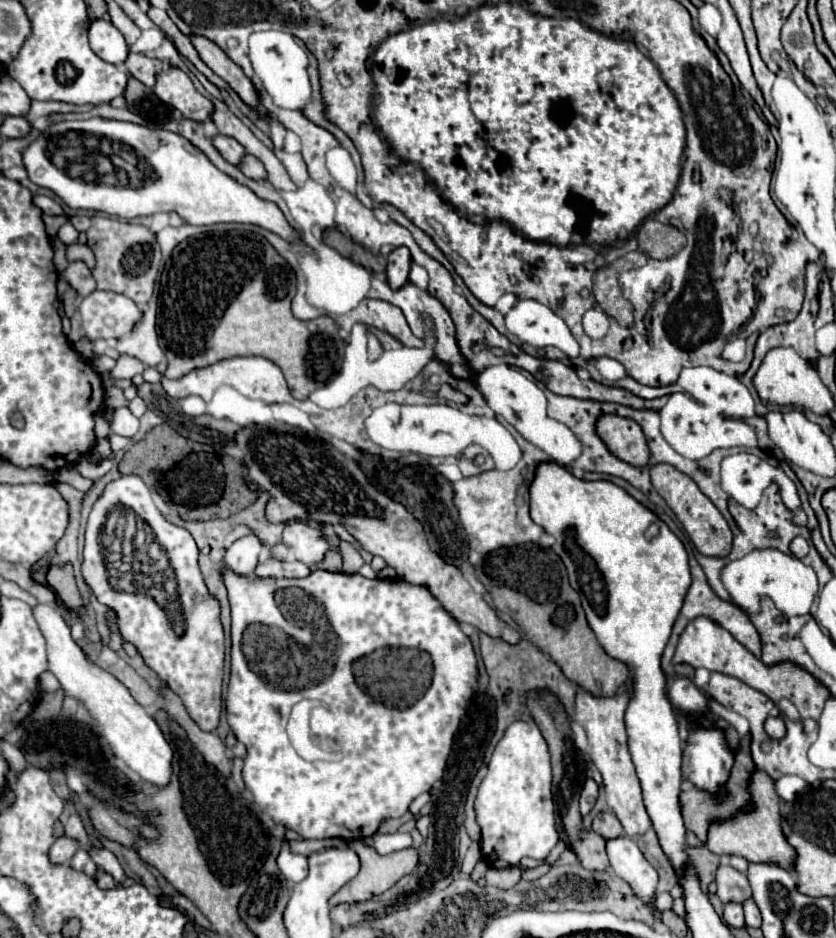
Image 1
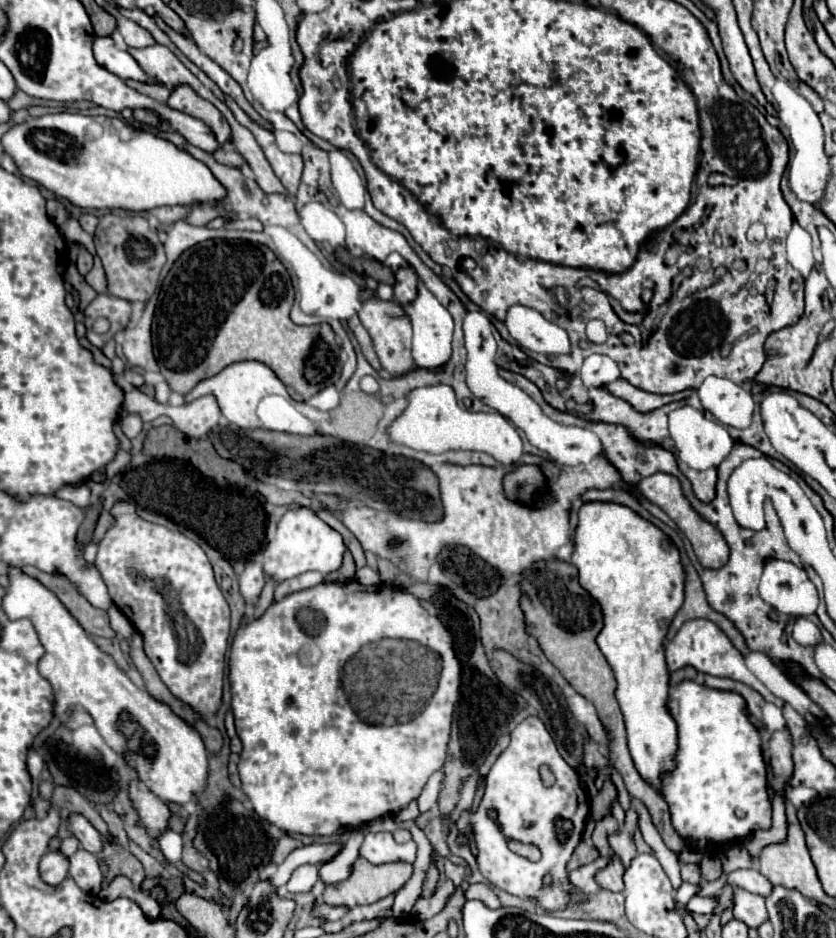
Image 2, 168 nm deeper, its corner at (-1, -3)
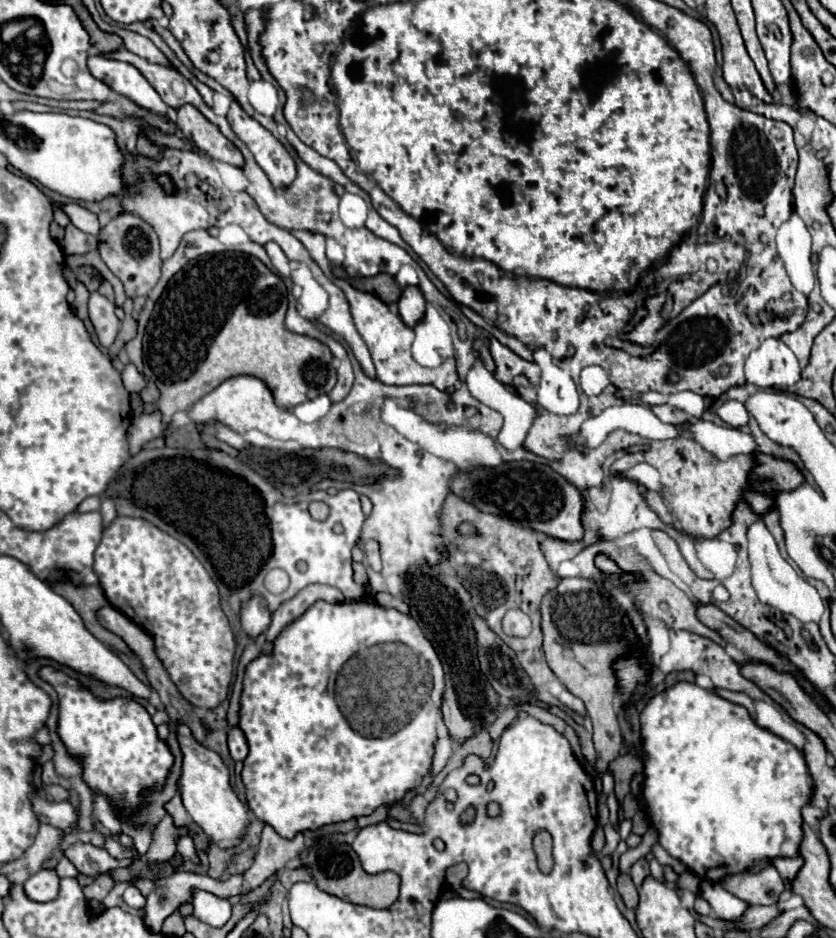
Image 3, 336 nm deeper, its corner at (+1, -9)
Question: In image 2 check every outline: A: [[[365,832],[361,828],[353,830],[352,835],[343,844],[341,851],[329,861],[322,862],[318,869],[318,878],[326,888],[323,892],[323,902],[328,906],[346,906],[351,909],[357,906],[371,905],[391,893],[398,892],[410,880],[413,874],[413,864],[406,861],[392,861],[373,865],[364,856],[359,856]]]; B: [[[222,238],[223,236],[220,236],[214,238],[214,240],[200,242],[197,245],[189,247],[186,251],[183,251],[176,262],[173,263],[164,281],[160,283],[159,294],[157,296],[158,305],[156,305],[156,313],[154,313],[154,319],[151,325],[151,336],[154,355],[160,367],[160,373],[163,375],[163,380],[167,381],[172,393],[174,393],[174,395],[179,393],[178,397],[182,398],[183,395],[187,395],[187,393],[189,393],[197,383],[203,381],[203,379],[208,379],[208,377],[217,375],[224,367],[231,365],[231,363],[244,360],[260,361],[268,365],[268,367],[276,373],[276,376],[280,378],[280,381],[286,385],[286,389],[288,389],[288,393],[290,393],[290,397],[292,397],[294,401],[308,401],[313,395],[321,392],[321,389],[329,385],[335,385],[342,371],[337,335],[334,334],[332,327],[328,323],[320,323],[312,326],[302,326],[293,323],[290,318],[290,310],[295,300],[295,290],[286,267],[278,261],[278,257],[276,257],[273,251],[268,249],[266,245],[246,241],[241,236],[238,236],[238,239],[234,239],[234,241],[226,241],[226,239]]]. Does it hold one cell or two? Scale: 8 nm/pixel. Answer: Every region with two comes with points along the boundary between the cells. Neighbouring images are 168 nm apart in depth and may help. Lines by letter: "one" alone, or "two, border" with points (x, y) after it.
A: two, border (359, 856), (353, 863), (348, 876), (343, 880), (326, 886)
B: one

